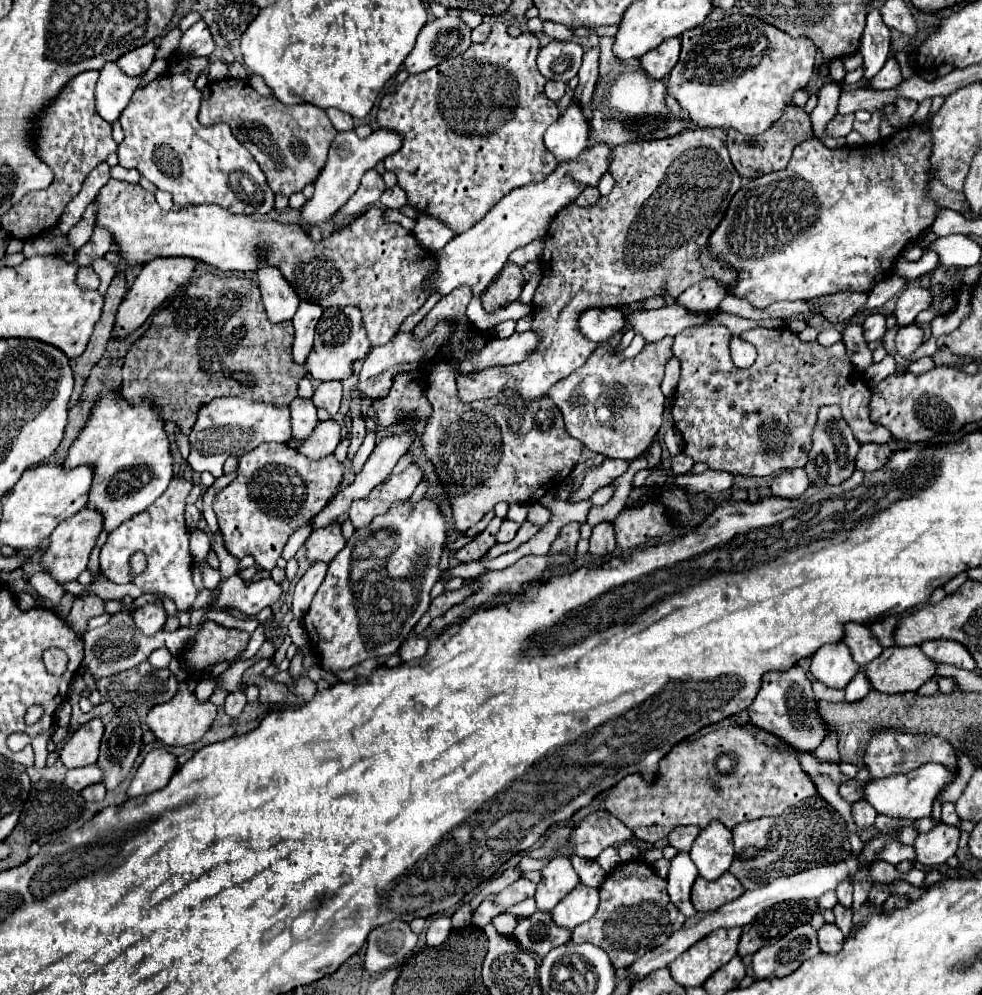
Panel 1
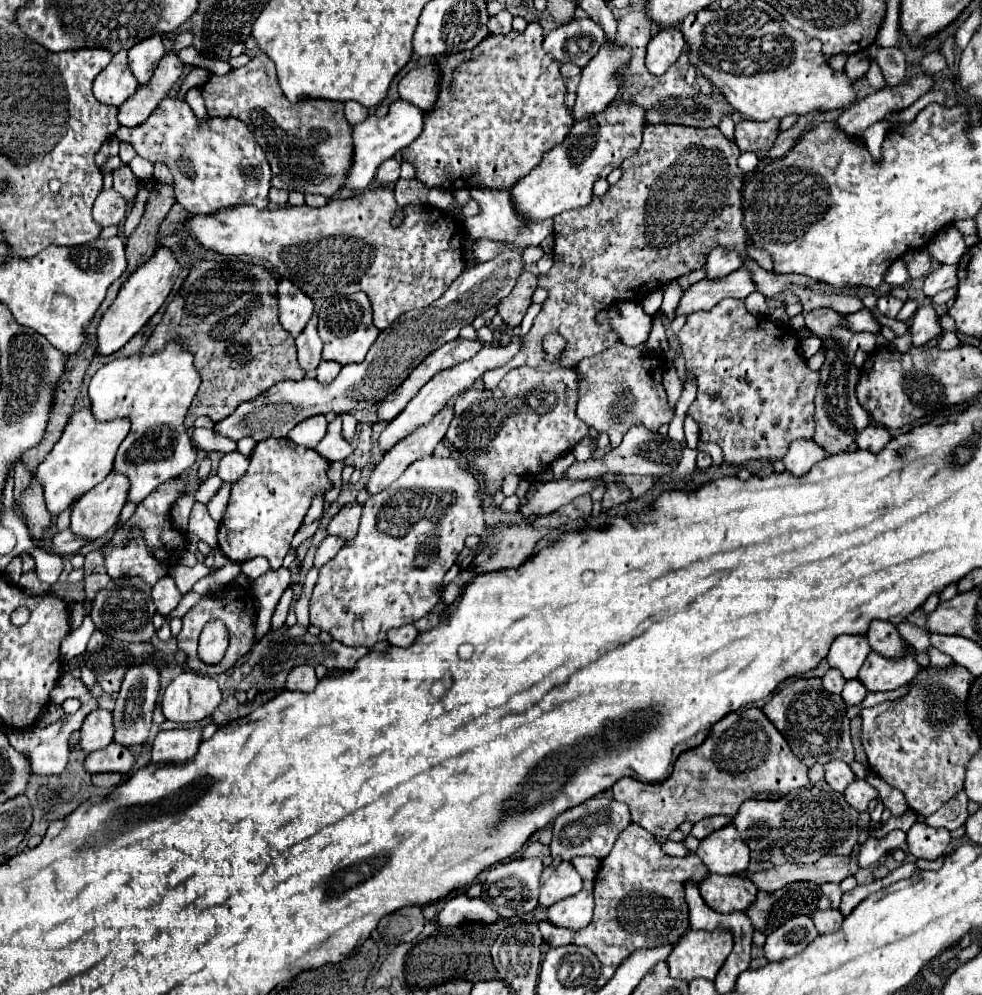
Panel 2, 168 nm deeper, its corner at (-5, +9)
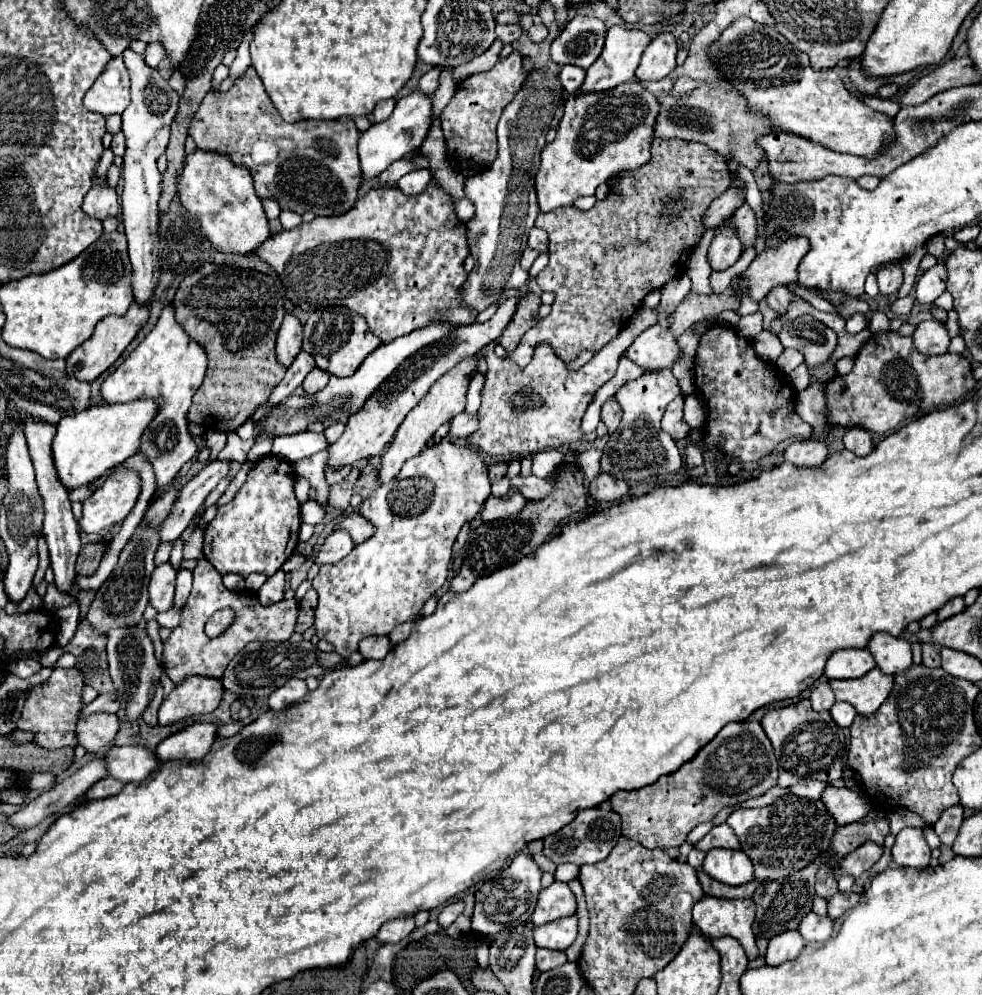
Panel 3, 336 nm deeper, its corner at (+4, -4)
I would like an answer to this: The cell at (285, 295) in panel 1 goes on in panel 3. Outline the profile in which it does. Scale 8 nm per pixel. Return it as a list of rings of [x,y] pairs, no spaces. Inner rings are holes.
[[[285,312],[283,324],[277,334],[277,354],[279,362],[283,362],[285,368],[293,362],[295,354],[299,354],[301,340],[303,340],[303,324],[293,312]]]

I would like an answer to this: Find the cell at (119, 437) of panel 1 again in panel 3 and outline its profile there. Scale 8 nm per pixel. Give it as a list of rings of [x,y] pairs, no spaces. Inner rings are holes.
[[[165,306],[155,328],[147,338],[117,366],[101,384],[101,398],[105,404],[123,404],[133,400],[153,400],[157,404],[157,414],[145,428],[139,444],[139,454],[143,454],[157,478],[157,488],[167,486],[175,474],[197,454],[197,444],[187,430],[187,410],[195,390],[201,386],[207,370],[207,356],[203,348],[193,342],[173,318],[173,308]]]

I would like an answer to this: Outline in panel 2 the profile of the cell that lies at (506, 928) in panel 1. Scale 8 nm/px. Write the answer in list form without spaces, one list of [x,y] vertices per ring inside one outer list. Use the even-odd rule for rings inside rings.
[[[460,893],[446,901],[438,915],[440,925],[460,925],[464,921],[484,921],[484,923],[496,923],[498,915],[488,907],[482,897],[468,897],[466,893]]]

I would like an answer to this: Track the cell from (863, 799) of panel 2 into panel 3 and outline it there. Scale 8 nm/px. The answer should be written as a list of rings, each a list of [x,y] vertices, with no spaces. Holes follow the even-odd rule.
[[[829,786],[821,800],[839,826],[859,822],[871,810],[869,800],[865,796],[849,790],[849,788]]]

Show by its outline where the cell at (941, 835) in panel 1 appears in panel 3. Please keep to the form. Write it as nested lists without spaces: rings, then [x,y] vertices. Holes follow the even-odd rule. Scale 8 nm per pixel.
[[[903,828],[893,846],[893,860],[903,868],[927,868],[931,862],[931,848],[921,830]]]

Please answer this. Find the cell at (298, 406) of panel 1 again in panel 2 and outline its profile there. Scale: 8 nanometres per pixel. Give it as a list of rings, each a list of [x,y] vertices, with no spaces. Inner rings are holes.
[[[316,415],[316,417],[310,417],[310,419],[302,421],[300,425],[296,425],[296,429],[292,429],[292,433],[288,433],[288,439],[292,439],[298,445],[306,445],[310,449],[315,449],[326,435],[326,427],[328,427],[326,417]]]

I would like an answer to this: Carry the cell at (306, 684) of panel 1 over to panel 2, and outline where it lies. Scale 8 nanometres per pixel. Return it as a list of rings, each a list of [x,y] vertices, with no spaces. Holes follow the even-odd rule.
[[[310,665],[294,667],[286,679],[288,691],[312,691],[316,685],[318,685],[318,677],[314,673],[314,667]]]

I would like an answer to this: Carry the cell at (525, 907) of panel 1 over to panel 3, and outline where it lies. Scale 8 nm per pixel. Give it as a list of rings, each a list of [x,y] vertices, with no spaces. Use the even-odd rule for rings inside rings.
[[[571,863],[559,865],[554,873],[555,880],[566,883],[573,879],[578,878],[578,876],[579,876],[579,867]]]

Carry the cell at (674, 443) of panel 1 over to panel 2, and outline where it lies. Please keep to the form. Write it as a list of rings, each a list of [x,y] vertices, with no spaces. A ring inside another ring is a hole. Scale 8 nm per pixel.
[[[686,415],[686,421],[684,421],[684,433],[686,433],[686,443],[690,449],[696,449],[698,445],[698,423]]]

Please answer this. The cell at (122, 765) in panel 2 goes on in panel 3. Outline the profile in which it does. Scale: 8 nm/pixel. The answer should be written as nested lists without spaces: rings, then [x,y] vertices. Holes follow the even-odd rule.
[[[109,746],[105,752],[107,774],[123,784],[145,780],[157,766],[155,754],[141,746]]]

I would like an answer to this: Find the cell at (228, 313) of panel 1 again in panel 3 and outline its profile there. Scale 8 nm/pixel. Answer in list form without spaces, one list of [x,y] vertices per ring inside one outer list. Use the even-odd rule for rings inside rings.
[[[203,264],[179,284],[173,298],[175,320],[203,346],[209,362],[205,380],[187,414],[189,424],[235,432],[269,400],[285,376],[285,366],[275,354],[277,330],[285,316],[283,300],[283,286],[277,278],[235,266]]]

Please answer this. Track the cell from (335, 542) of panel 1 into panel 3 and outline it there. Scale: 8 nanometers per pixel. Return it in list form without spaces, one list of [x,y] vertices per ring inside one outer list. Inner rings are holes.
[[[357,510],[343,516],[343,520],[337,524],[335,530],[347,530],[351,534],[353,544],[361,544],[371,536],[371,524]]]

